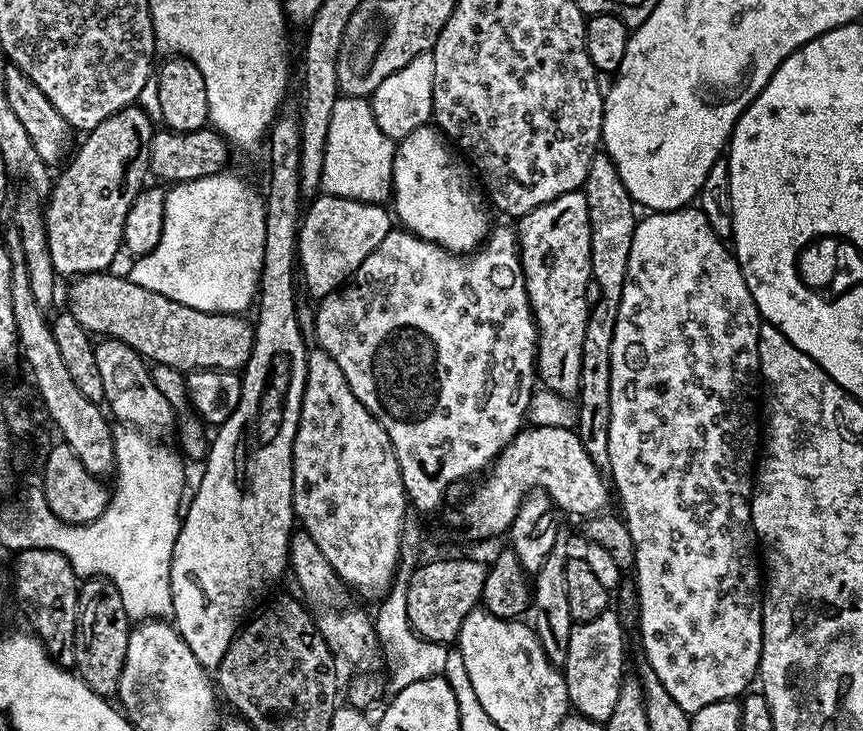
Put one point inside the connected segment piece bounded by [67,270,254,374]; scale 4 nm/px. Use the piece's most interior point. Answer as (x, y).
(162, 331)

